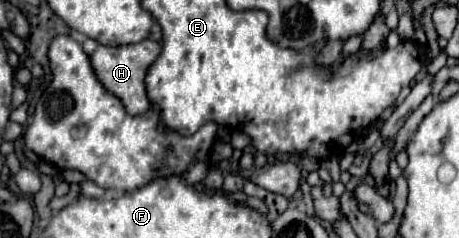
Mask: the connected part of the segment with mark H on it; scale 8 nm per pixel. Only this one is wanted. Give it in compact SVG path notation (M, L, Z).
M141 40L137 44L127 44L127 46L97 46L95 52L91 54L91 64L93 64L93 70L97 74L97 80L101 82L101 86L117 96L125 108L127 114L135 116L135 114L143 114L151 108L151 102L147 100L147 94L145 94L145 74L147 74L147 68L155 62L155 58L161 54L161 44L159 42L153 42L153 40Z

